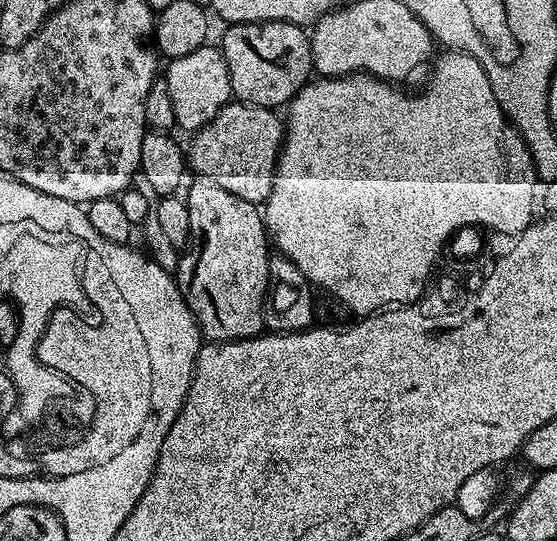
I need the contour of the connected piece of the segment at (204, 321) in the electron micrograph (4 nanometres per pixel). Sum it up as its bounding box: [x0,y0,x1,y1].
[175,176,271,342]

